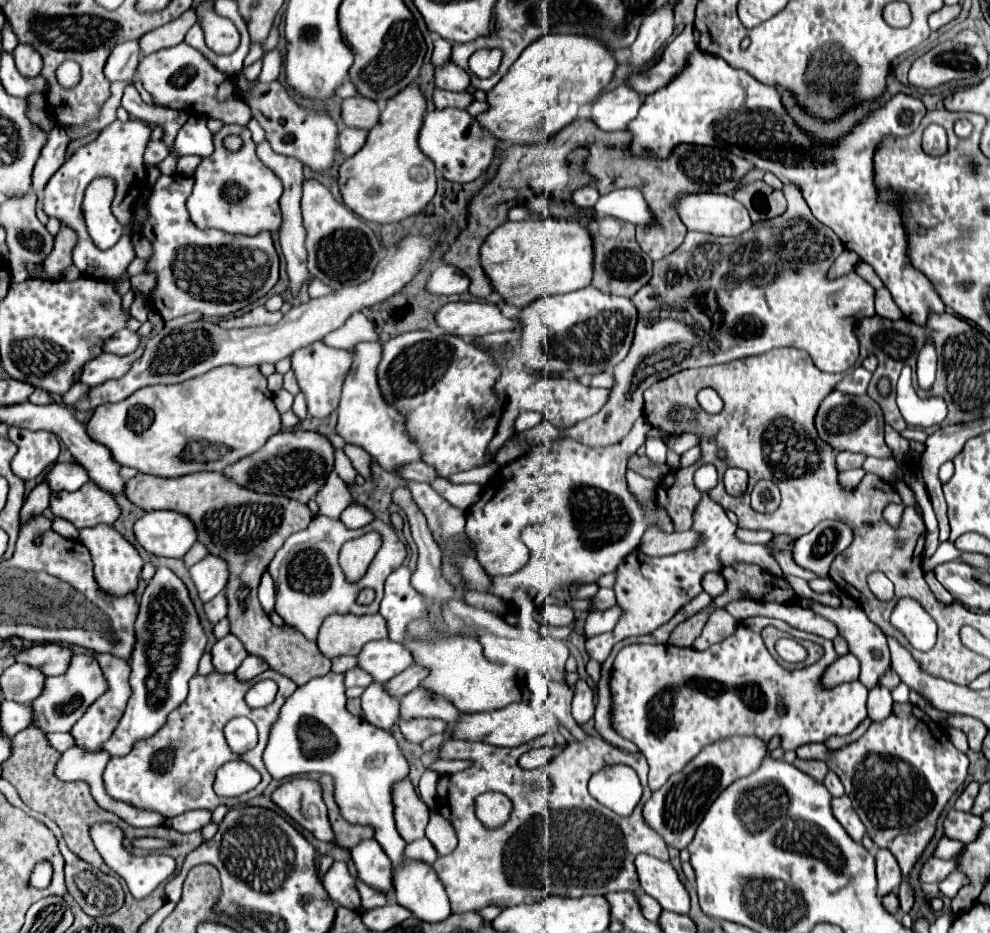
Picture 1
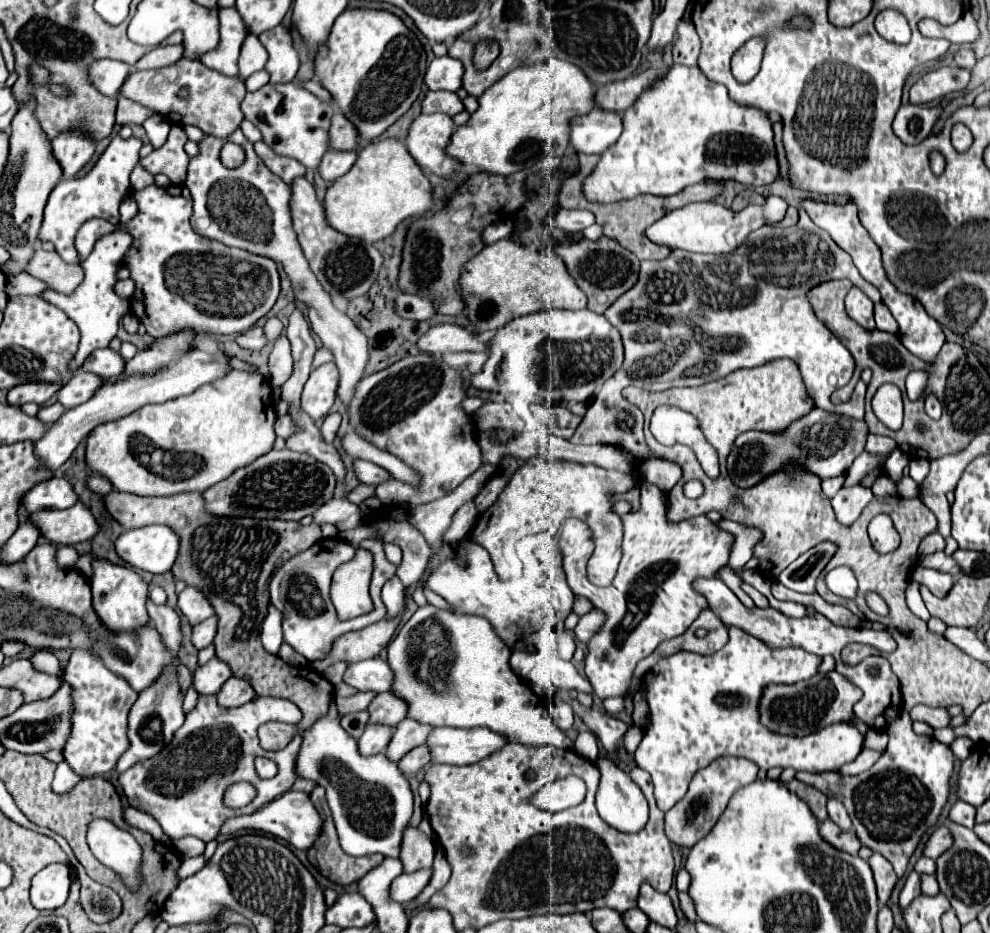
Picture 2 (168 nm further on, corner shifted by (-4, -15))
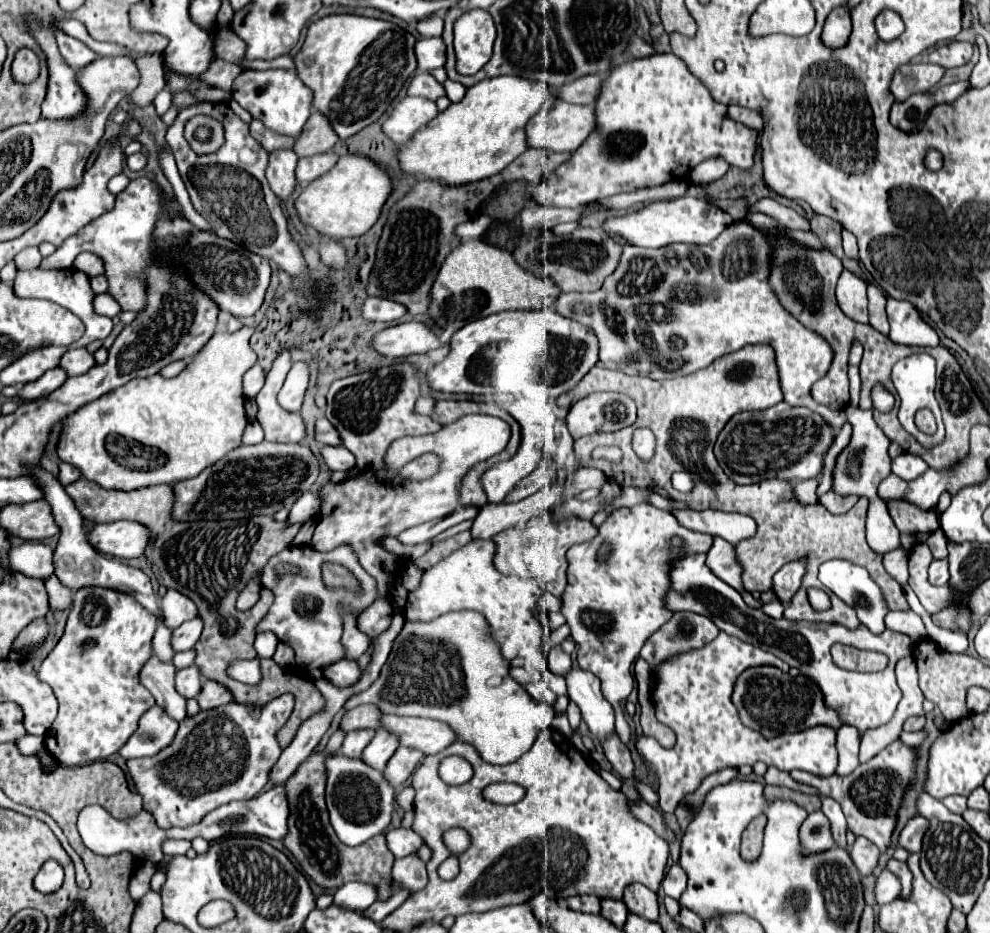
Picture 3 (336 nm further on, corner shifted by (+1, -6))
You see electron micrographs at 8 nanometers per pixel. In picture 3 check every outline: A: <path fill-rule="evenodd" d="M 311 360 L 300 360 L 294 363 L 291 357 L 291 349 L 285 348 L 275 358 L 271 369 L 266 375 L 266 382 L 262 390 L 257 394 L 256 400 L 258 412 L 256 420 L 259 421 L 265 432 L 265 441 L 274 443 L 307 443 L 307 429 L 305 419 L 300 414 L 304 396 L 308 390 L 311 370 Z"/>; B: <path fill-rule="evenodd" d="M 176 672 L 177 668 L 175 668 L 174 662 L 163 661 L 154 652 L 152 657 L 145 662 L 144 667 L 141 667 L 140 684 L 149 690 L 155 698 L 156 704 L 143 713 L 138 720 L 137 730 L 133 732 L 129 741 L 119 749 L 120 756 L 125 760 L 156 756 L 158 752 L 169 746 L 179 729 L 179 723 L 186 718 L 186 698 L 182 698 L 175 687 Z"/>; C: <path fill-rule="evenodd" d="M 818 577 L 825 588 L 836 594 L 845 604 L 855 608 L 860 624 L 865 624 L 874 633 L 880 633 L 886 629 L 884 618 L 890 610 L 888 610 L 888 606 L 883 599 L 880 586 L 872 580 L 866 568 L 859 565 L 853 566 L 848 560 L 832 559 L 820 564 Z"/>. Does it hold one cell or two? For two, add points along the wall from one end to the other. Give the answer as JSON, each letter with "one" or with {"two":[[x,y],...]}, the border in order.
{"A":{"two":[[293,362],[278,391],[277,402],[290,412],[299,412]]},"B":{"two":[[156,704],[167,713],[178,723]]},"C":"one"}

